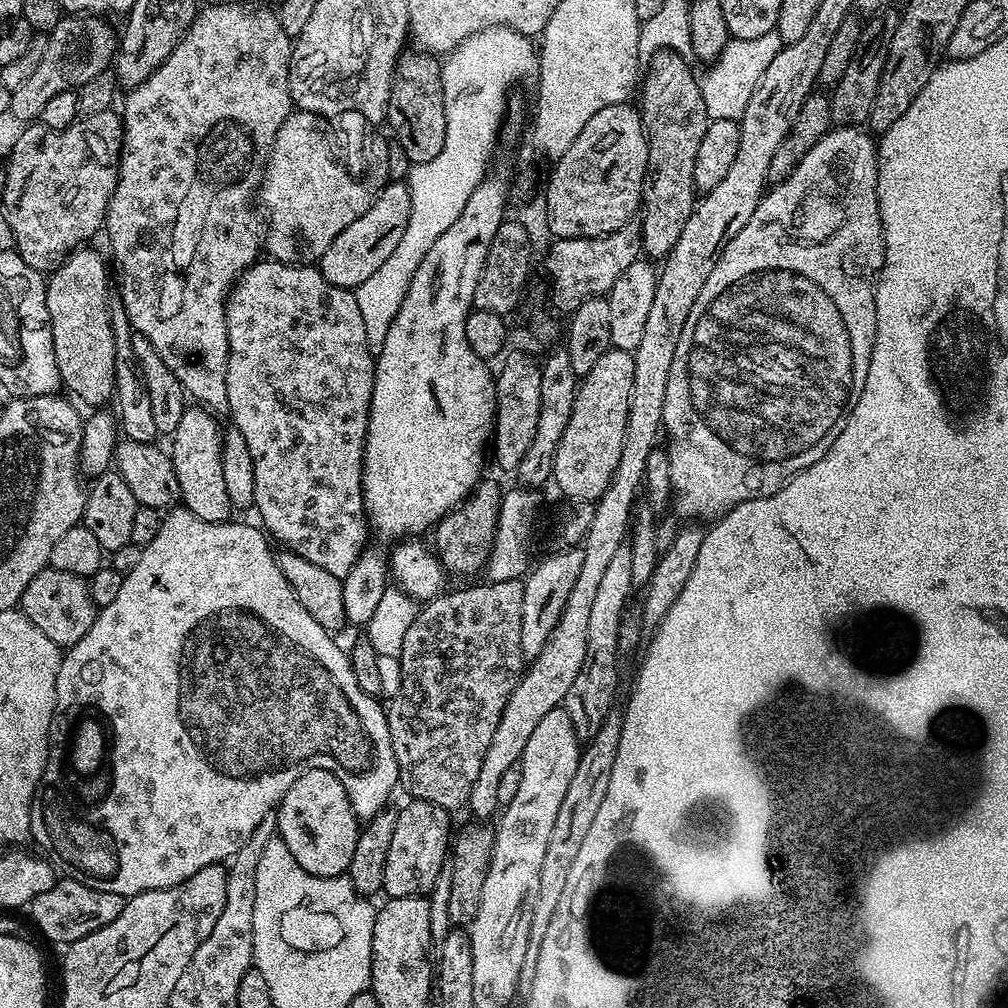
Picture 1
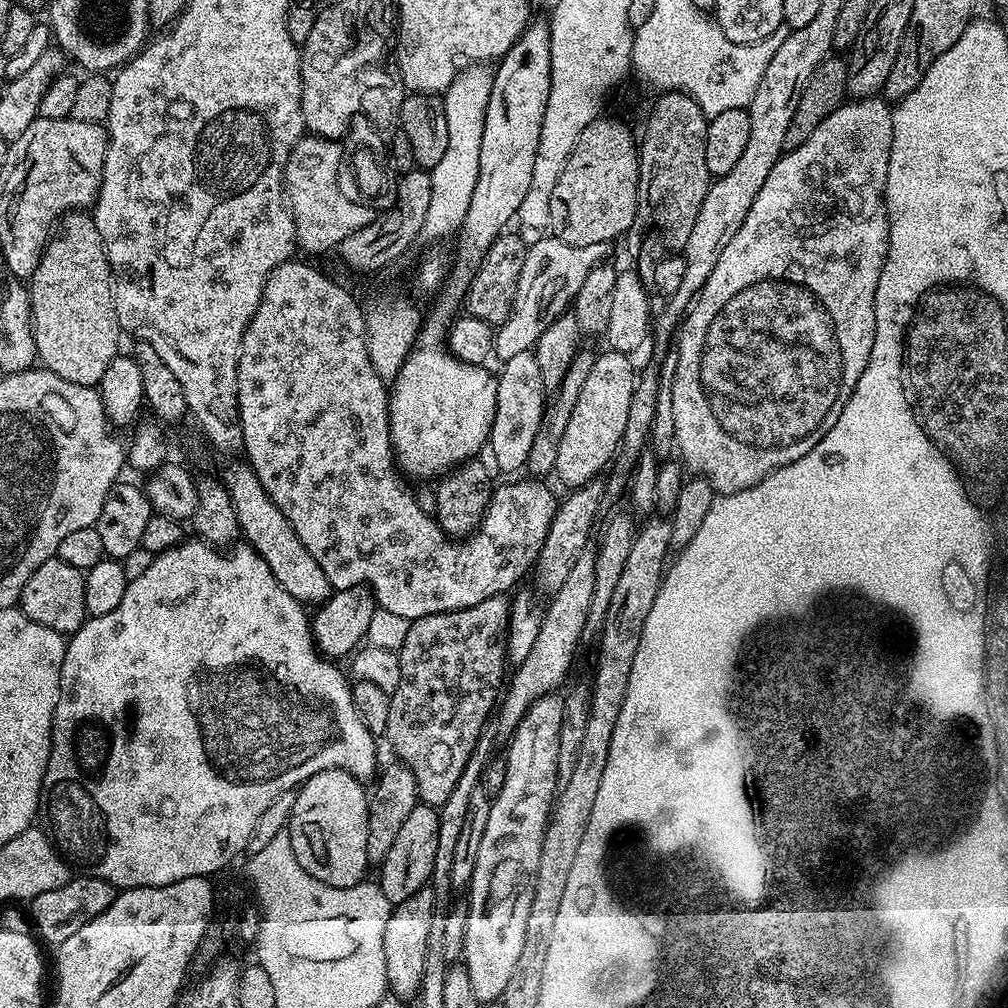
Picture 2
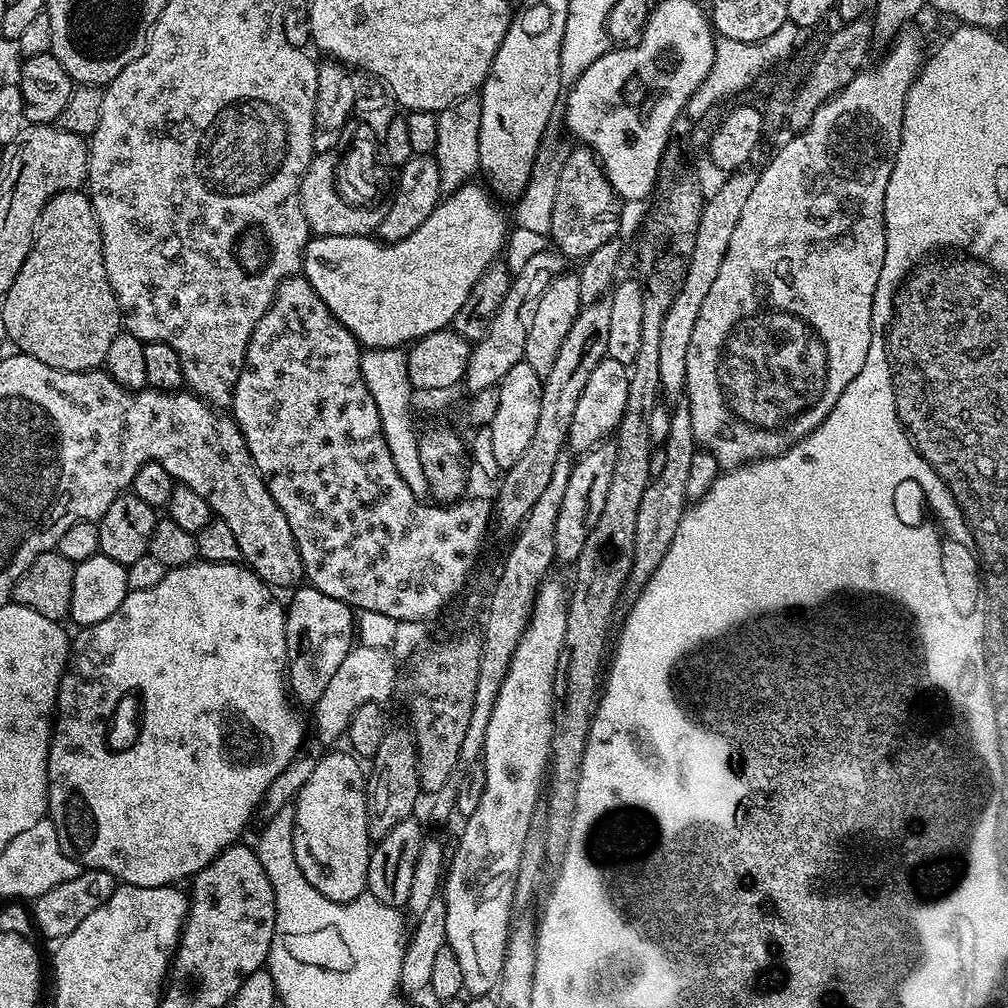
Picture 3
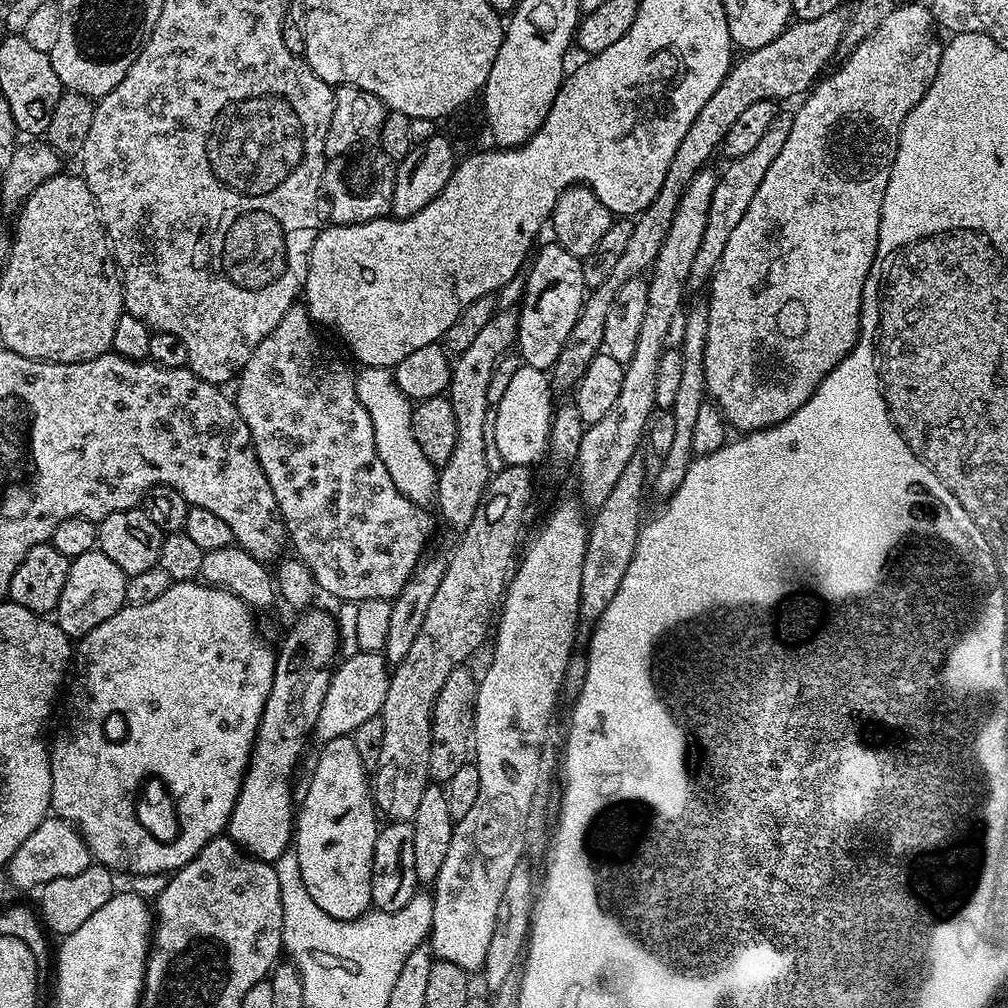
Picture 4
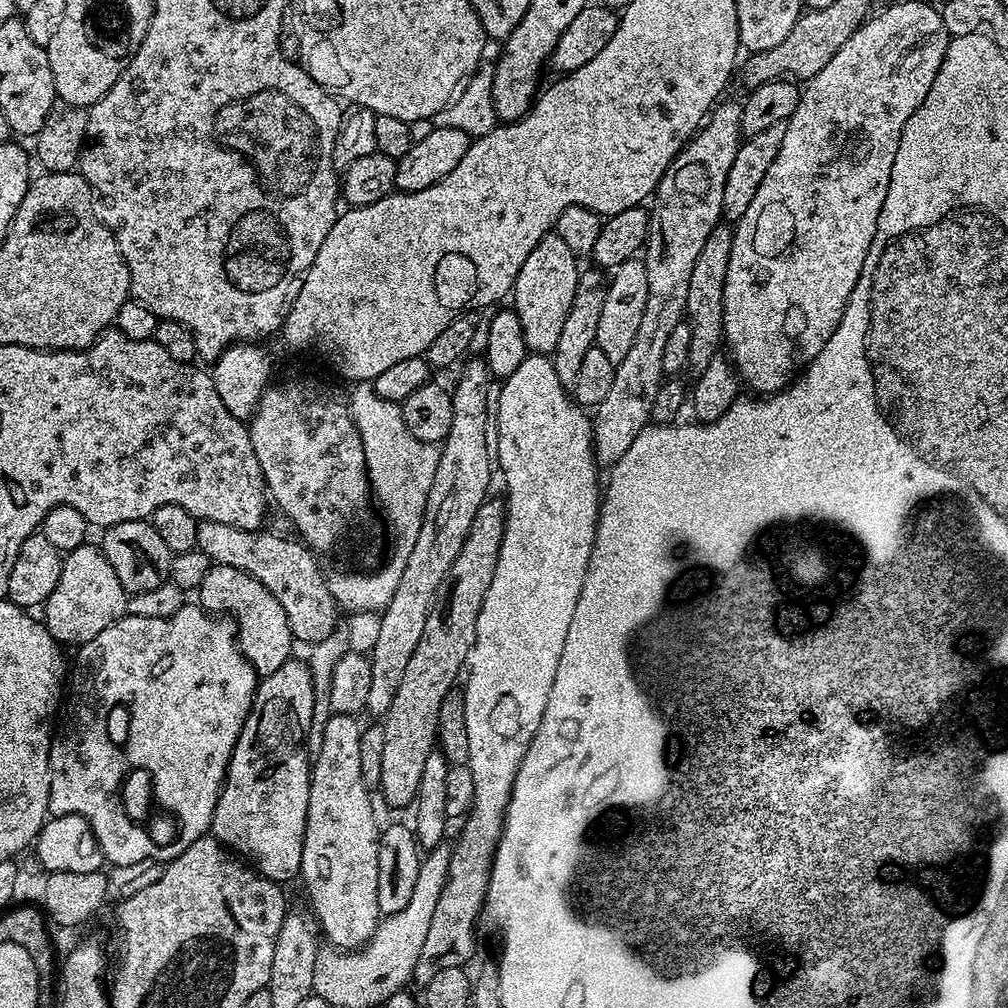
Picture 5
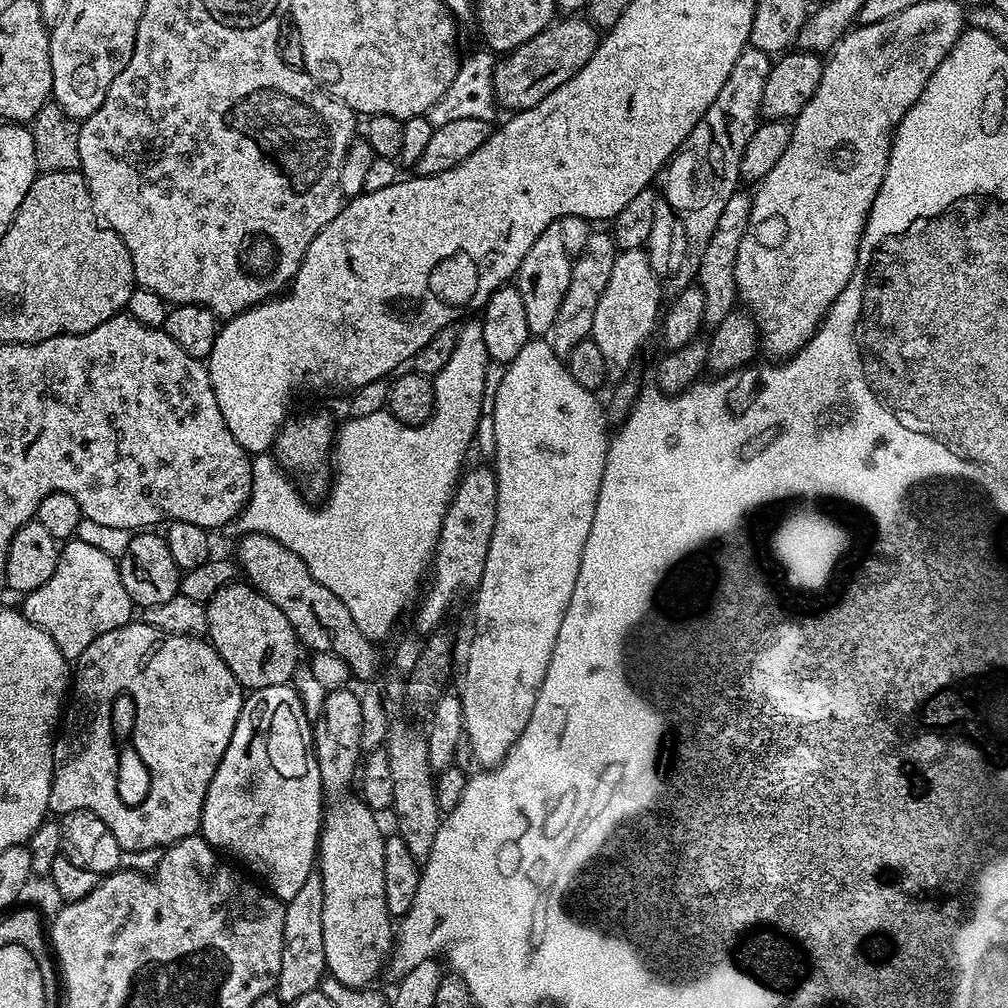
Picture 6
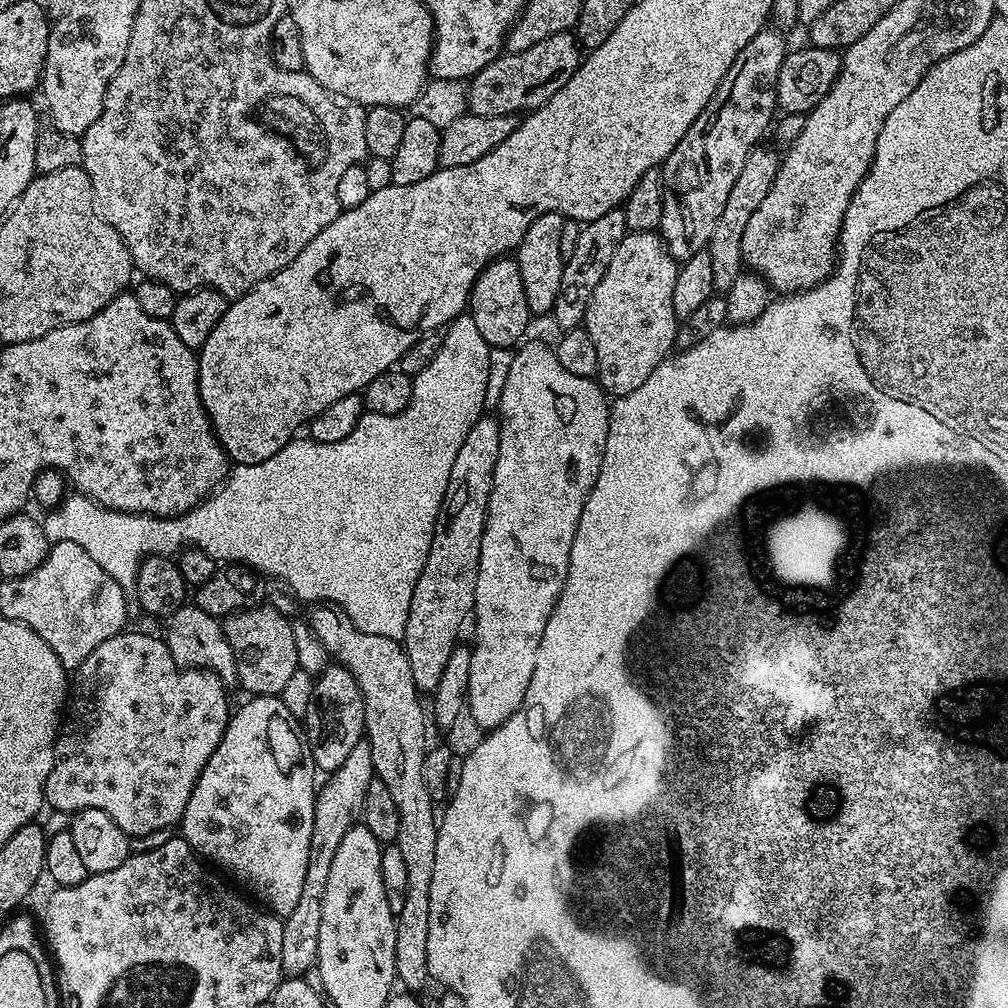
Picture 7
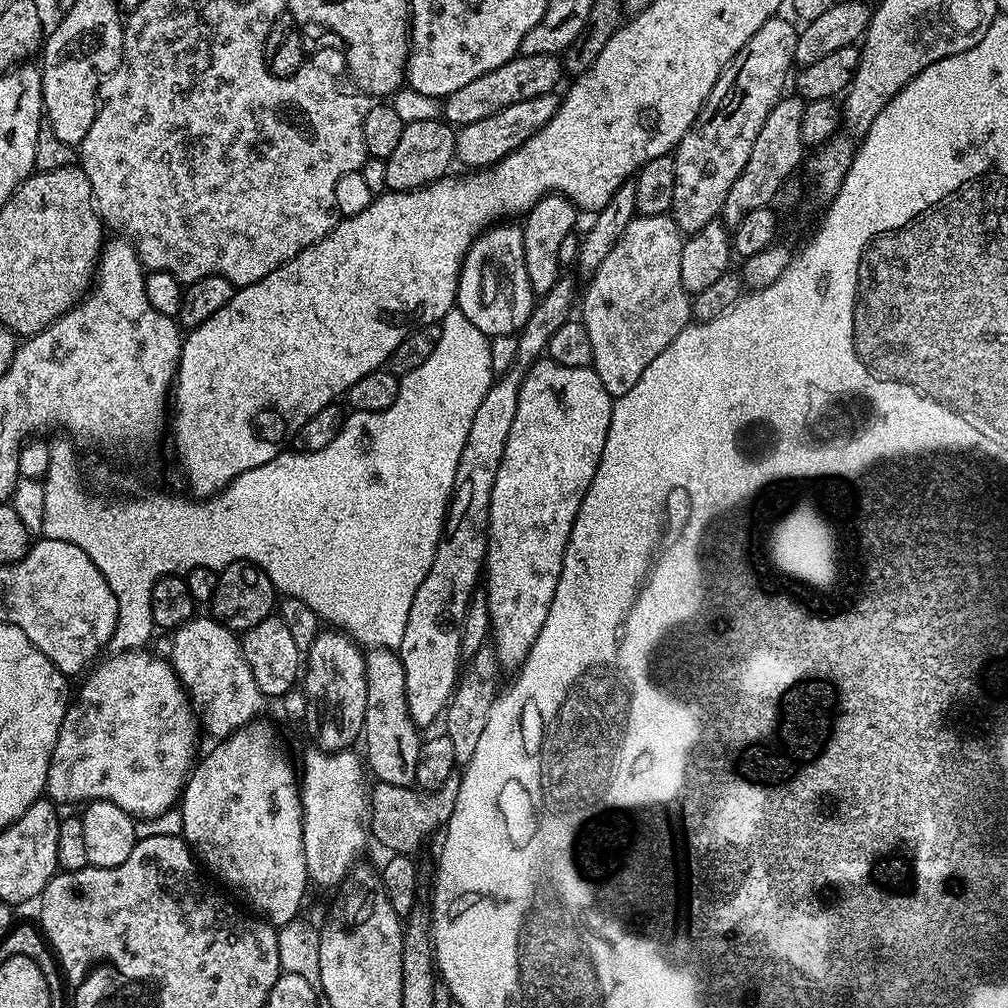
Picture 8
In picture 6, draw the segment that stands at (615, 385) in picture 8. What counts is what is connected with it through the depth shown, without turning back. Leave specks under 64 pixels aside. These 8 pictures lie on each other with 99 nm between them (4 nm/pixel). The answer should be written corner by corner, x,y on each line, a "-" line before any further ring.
626,248
617,255
610,282
598,298
598,310
594,310
594,326
590,339
598,342
598,350
606,357
609,377
620,378
636,360
644,343
657,331
662,319
660,306
660,279
650,266
650,258
644,248

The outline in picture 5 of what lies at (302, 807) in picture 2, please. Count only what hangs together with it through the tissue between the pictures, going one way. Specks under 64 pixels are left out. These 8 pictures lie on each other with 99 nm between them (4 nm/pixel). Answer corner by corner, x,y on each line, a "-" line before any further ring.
352,714
329,717
320,732
320,749
314,752
300,876
312,903
315,923
327,943
329,940
329,945
340,950
355,950
367,944
382,919
378,906
378,846
382,828
376,825
376,812
368,797
370,790
362,782
362,724

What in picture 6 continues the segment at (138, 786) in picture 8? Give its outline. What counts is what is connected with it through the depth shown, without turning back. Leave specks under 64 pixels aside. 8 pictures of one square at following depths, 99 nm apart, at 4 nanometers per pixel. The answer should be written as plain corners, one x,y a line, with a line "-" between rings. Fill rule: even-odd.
133,622
122,626
118,630
110,630
110,634
102,634
102,638
94,638
94,642
90,642
90,646
86,646
86,650
82,650
82,654
75,660
74,671
70,676
70,699
67,701
66,711
62,716
62,727
59,729
52,746
52,785
50,786
50,802
48,803
49,813
63,814
65,812
73,812
74,810
84,810
84,804
92,804
92,802
86,802
86,798
88,800
94,798
92,796
92,778
94,778
94,774
98,770
98,754
100,754
100,760
102,760
102,746
98,750
98,744
118,744
117,737
112,733
112,707
115,706
116,699
123,692
132,699
132,708
136,711
136,717
132,720
132,730
130,730
130,740
138,740
138,746
134,749
135,755
139,757
141,754
152,754
152,760
148,756
147,761
152,762
152,768
146,773
146,791
139,802
132,804
132,809
134,809
136,816
138,816
138,826
136,826
138,828
138,836
146,834
146,836
156,836
156,840
165,840
165,842
162,842
163,850
169,844
178,843
182,838
197,835
200,827
200,811
204,805
206,790
214,778
214,770
218,770
218,762
222,762
222,758
226,754
226,746
230,746
230,734
234,734
234,726
236,725
238,714
244,705
246,692
245,689
240,687
238,678
234,678
230,666
226,666
226,662
222,662
222,658
218,655
216,649
212,647
211,643
200,636
179,636
178,634
163,632
143,622
-
154,786
164,788
164,792
162,792
164,798
168,798
168,800
174,798
174,802
176,802
174,804
176,806
174,808
176,810
174,816
166,816
166,814
172,814
172,812
156,812
158,808
152,808
150,802
160,802
158,800
160,796
156,796
156,794
160,794
160,790
156,790
-
152,814
164,814
164,818
168,818
168,820
164,820
164,828
154,828
156,832
152,832
152,826
148,824
150,822
148,818
156,818

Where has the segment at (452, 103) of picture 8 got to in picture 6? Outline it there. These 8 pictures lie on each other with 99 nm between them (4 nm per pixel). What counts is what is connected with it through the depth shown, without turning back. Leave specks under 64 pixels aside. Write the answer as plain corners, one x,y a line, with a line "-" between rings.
560,18
550,25
542,34
534,34
530,42
518,46
507,53
497,63
493,72
493,90
497,105
501,109
519,110
538,106
546,94
554,94
562,82
570,82
586,62
590,54
600,45
601,29
587,18

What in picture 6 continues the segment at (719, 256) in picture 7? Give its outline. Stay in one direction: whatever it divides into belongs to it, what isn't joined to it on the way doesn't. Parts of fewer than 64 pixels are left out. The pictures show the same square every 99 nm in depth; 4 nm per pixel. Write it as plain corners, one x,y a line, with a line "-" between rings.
737,190
730,198
730,202
726,202
722,215
718,218
718,226
714,226
714,234
710,234
706,250
702,250
702,262
696,271
695,283
699,285
705,298
705,325
715,326
737,307
734,262
738,262
738,246
742,242
742,234
746,234
751,209
752,196
744,193
744,190

